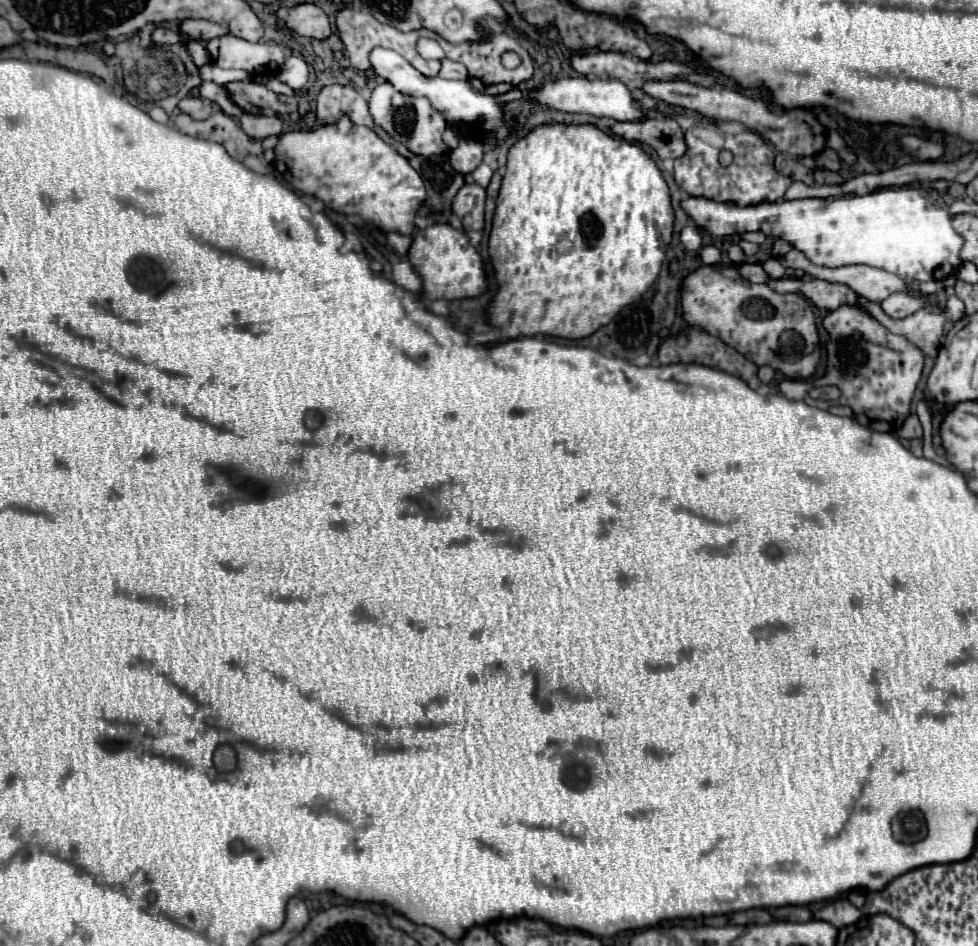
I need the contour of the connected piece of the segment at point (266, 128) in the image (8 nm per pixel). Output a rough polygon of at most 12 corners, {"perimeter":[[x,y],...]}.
{"perimeter":[[243,113],[241,127],[249,137],[279,135],[283,121]]}

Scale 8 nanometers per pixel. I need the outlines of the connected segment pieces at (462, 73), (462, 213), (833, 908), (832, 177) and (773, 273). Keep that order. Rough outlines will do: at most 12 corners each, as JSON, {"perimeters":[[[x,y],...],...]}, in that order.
{"perimeters":[[[443,59],[439,77],[467,79],[467,69]],[[465,185],[453,213],[465,231],[483,229],[485,189]],[[835,899],[815,919],[837,929],[857,923],[863,911],[847,899]],[[815,169],[817,185],[843,185],[839,173]],[[779,259],[763,263],[765,273],[771,279],[783,279],[785,267]]]}

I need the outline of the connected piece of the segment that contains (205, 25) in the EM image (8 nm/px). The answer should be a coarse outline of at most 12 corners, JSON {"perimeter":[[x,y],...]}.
{"perimeter":[[189,19],[181,31],[195,41],[211,41],[229,33],[225,25]]}

